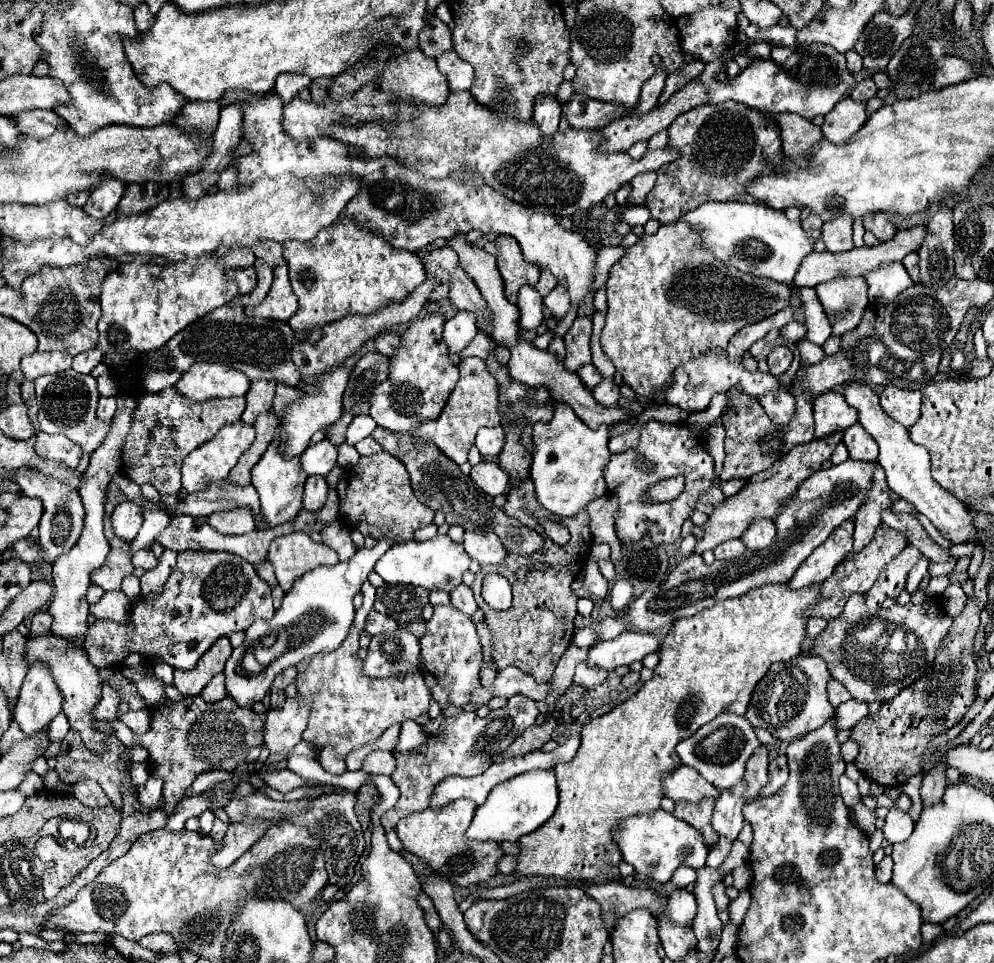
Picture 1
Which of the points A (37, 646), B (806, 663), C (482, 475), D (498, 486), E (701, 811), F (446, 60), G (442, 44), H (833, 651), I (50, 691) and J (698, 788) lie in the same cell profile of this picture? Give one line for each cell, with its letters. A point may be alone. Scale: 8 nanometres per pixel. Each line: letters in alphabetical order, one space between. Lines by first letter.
A
B
C D
E
F
G
H
I
J

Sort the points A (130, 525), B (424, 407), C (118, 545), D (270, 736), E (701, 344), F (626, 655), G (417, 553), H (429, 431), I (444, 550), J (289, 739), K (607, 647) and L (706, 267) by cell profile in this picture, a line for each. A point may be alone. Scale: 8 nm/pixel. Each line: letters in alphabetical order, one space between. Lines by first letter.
A
B
C
D J
E L
F K
G I
H

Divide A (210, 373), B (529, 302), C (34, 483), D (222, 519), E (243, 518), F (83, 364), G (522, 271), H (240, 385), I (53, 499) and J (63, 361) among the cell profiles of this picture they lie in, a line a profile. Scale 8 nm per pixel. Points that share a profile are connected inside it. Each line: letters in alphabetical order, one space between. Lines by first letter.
A H
B
C I
D E
F
G
J

